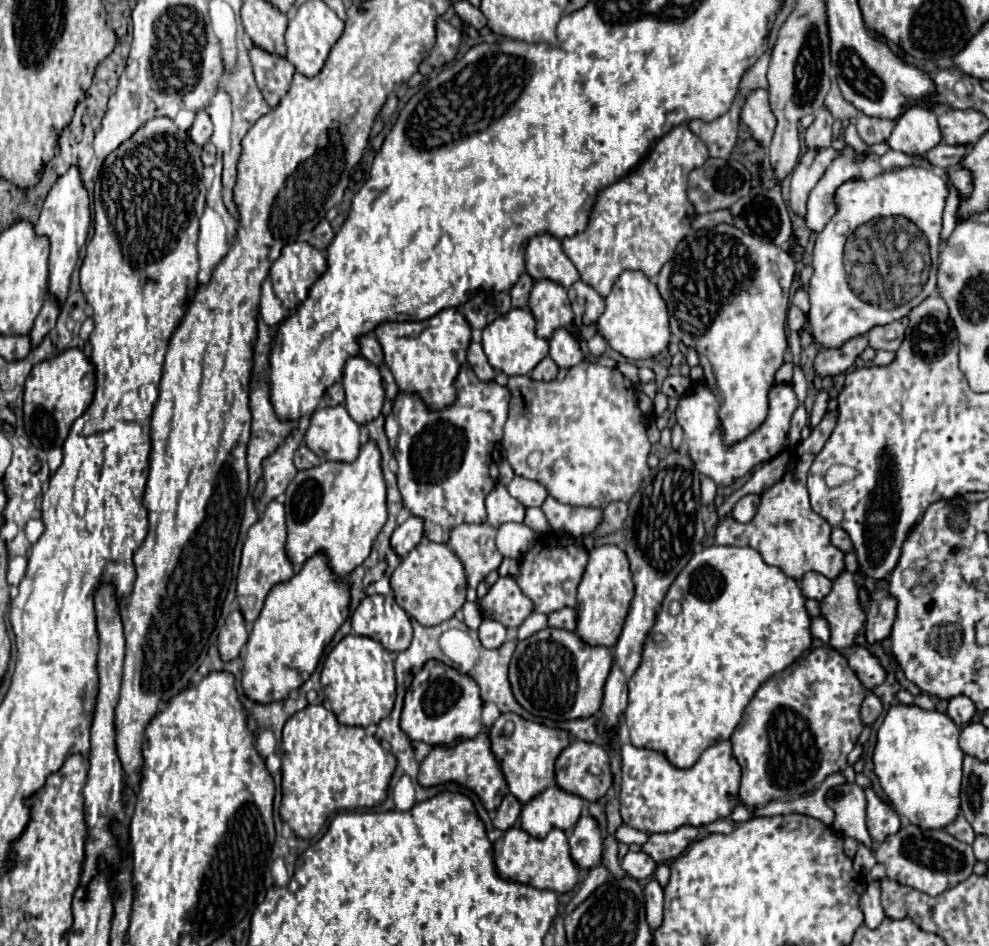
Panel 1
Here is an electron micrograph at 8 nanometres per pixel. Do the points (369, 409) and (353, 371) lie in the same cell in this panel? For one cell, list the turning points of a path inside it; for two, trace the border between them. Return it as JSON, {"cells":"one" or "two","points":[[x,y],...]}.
{"cells":"one","points":[[361,399],[354,389]]}

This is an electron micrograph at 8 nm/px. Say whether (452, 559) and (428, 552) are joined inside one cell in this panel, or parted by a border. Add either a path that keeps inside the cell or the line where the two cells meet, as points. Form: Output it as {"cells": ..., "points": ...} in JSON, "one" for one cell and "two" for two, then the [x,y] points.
{"cells":"one","points":[[440,555]]}

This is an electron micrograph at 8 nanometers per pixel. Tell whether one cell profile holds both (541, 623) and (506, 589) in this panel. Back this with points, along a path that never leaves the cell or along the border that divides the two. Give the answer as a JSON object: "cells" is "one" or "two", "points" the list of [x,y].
{"cells":"two","points":[[515,631],[524,623],[524,620],[526,620],[526,618],[528,618],[528,616],[530,616],[530,614],[533,611]]}

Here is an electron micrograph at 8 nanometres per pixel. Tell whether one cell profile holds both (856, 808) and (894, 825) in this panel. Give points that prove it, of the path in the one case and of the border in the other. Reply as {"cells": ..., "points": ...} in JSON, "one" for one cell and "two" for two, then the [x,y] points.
{"cells":"two","points":[[865,789],[865,795],[867,800],[866,824],[868,832],[870,833],[872,840],[876,844]]}

